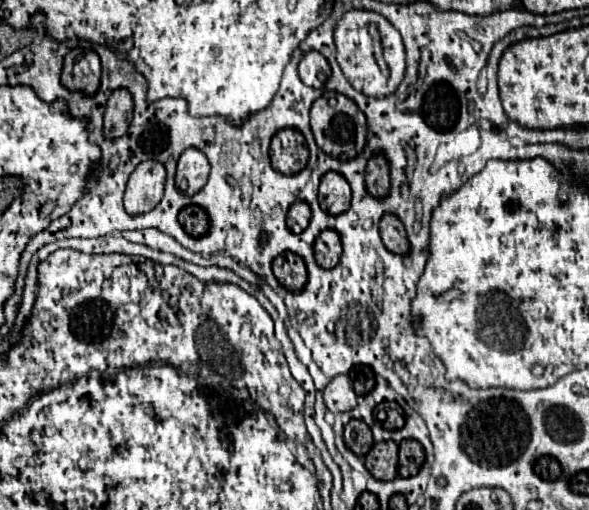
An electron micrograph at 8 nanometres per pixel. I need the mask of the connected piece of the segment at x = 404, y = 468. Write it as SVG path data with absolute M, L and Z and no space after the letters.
M404 440L400 444L400 464L398 464L398 476L408 478L420 470L424 464L424 448L416 440Z

